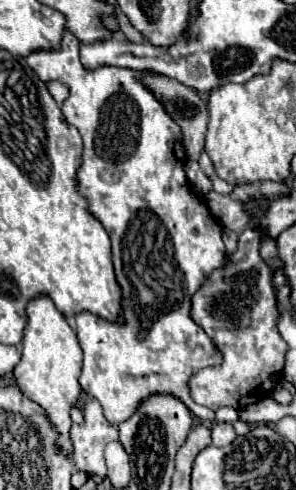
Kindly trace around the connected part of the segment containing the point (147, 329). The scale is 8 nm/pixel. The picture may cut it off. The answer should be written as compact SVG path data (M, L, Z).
M68 30L63 32L61 40L61 47L59 50L37 50L37 52L31 52L27 58L27 64L29 68L33 68L33 72L39 76L43 82L49 80L59 80L63 84L69 84L69 98L63 102L61 110L63 110L63 116L67 114L67 122L73 124L81 138L83 138L83 164L81 168L77 170L77 190L81 196L87 198L87 210L105 226L105 230L109 232L111 236L111 246L113 246L113 266L115 266L115 274L117 274L117 282L123 290L123 308L125 308L125 324L111 324L103 318L97 318L89 312L81 312L75 316L75 332L77 332L77 338L79 338L79 344L83 348L83 372L81 372L81 378L79 378L79 384L81 384L81 390L85 394L89 394L91 398L99 400L101 408L103 408L103 416L107 418L107 422L111 424L121 424L123 420L131 418L135 414L135 408L139 408L139 404L147 398L147 396L153 396L153 394L171 394L175 398L179 398L199 420L203 422L213 422L215 420L215 412L205 408L205 406L195 406L195 402L191 400L189 392L187 392L187 380L191 374L195 374L197 370L201 368L207 368L207 366L219 366L223 362L223 356L221 352L217 350L217 346L209 340L209 336L189 318L189 302L191 302L191 296L193 292L201 286L203 278L213 270L213 268L219 268L225 260L225 244L221 240L221 226L217 224L217 220L213 218L213 214L207 210L205 204L201 204L193 192L191 192L191 186L187 184L187 176L185 176L185 148L182 141L181 128L179 124L175 124L175 120L171 120L171 116L167 116L165 112L165 106L155 98L155 94L143 84L141 76L155 76L155 72L135 72L131 68L115 68L115 66L101 66L93 72L87 72L81 62L79 62L79 40L73 36Z

